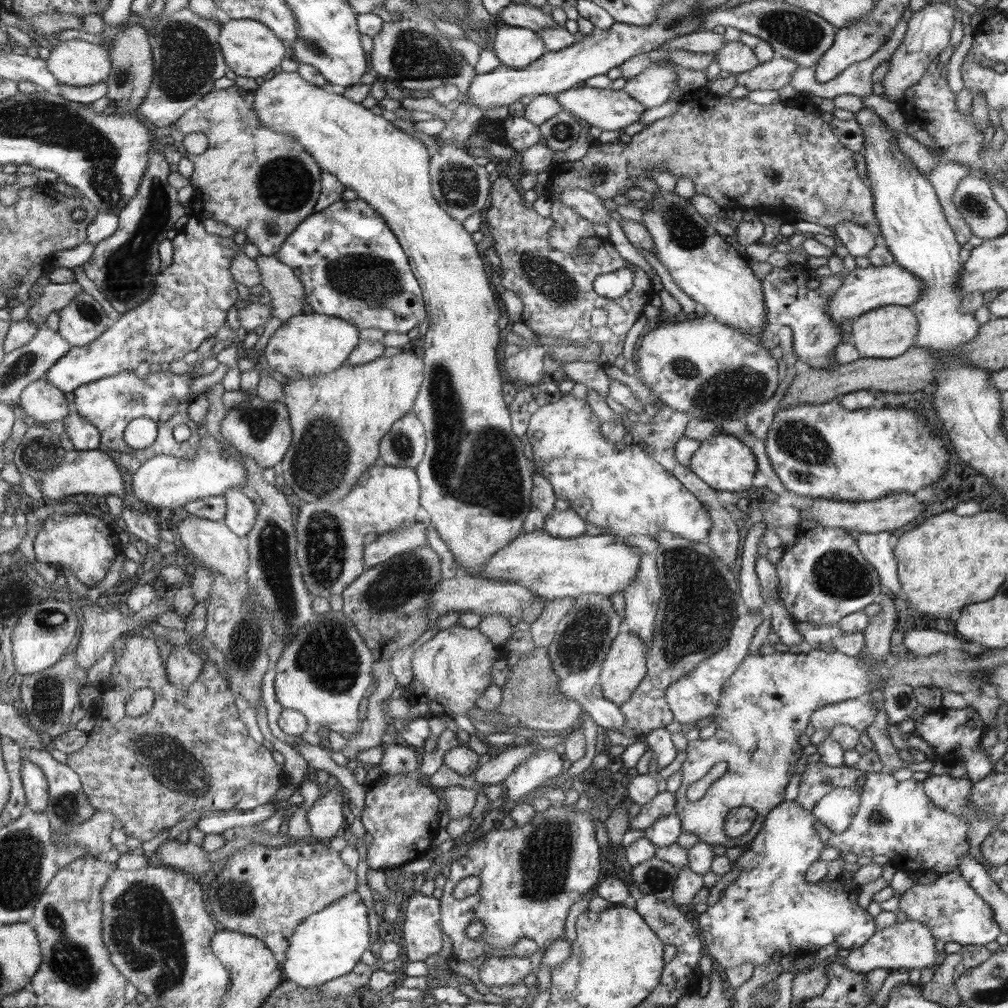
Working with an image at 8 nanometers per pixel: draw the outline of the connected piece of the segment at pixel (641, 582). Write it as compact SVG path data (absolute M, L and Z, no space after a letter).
M640 552L640 572L624 590L623 613L626 631L638 635L648 650L651 648L656 613L659 612L663 592L663 584L659 580L659 561L654 561L648 553Z

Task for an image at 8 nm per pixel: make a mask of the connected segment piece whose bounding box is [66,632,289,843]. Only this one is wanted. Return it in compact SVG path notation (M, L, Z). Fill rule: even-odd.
M136 632L122 637L123 654L114 661L108 680L100 685L100 697L91 710L96 724L87 733L86 745L67 755L66 764L80 775L90 804L98 811L112 812L124 824L123 830L128 837L139 838L144 843L152 840L162 828L178 824L190 811L250 811L260 804L270 803L280 790L280 784L286 786L289 782L278 780L282 768L278 758L272 758L270 748L262 748L262 744L248 736L234 704L234 694L220 675L218 665L203 657L204 665L198 672L198 679L186 687L176 687L168 681L160 648L151 634ZM142 688L154 690L154 704L146 714L132 718L126 715L126 701L134 691Z

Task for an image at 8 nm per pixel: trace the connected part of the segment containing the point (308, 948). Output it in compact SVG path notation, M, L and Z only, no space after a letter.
M365 894L340 898L328 909L306 918L294 933L282 961L284 978L304 988L320 987L326 982L350 974L360 964L360 956L368 950L368 910Z

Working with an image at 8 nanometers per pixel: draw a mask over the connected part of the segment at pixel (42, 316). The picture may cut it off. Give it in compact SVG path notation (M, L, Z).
M44 280L43 294L28 309L28 318L38 322L38 326L46 326L46 318L52 311L64 308L78 293L82 292L80 284L56 284Z

